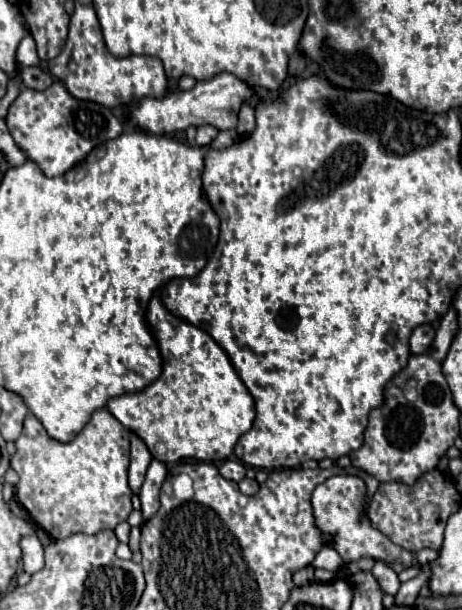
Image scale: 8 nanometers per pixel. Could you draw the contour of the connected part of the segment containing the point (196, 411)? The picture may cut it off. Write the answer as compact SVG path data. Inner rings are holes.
M158 299L150 301L146 321L164 359L162 375L142 393L110 399L108 411L146 443L156 461L178 463L182 459L196 459L214 463L228 459L240 435L254 421L254 401L228 355L206 331L176 319Z

